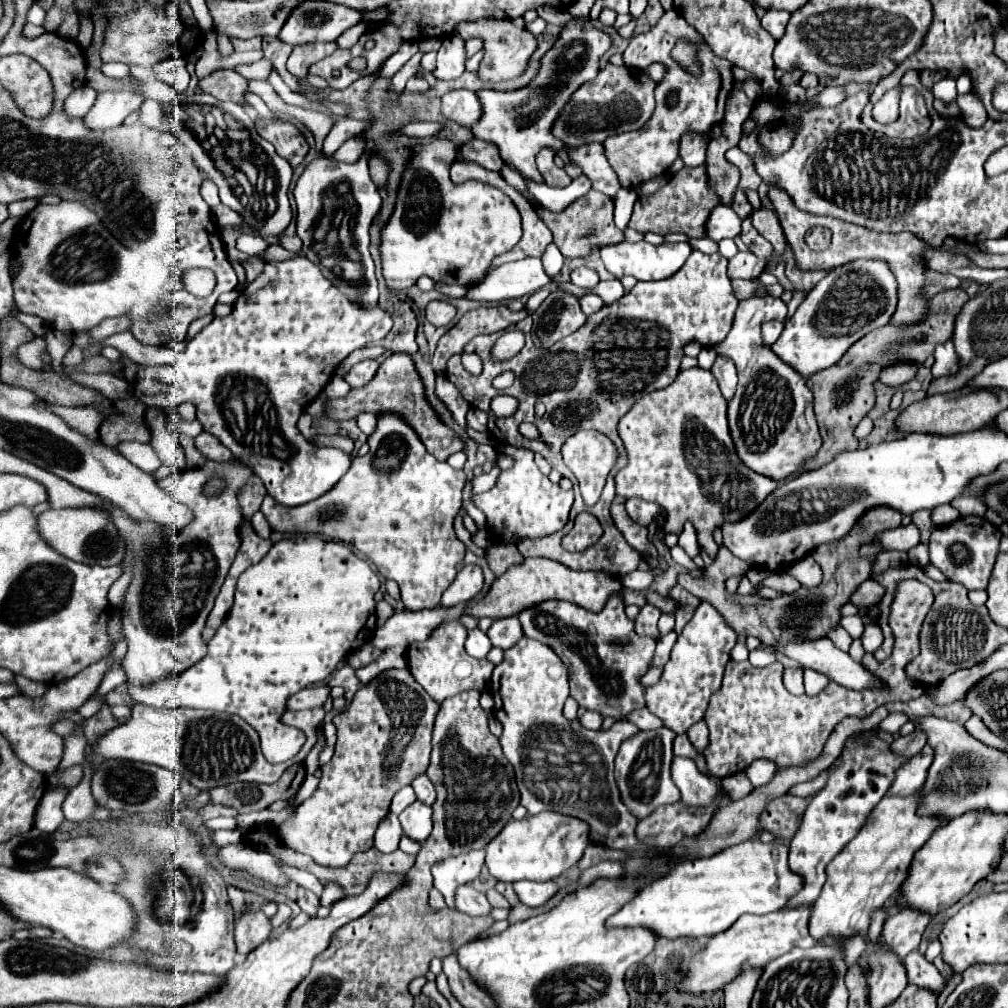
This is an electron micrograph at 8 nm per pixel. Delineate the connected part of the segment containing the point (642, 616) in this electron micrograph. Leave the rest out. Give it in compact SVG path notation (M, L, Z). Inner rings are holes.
M647 603L641 609L641 613L637 615L637 619L635 619L637 633L639 635L653 635L657 639L659 637L659 631L657 631L657 619L659 619L659 615L661 615L661 611L655 605Z

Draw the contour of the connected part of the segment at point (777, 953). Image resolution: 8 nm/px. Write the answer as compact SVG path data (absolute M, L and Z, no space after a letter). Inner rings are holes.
M801 907L797 911L775 911L769 915L741 915L727 931L709 939L709 943L697 951L689 967L683 971L683 979L675 985L679 993L707 993L721 989L729 979L739 973L741 963L751 961L751 965L765 967L771 959L781 957L793 947L809 949L813 947L813 937L807 931L809 909Z

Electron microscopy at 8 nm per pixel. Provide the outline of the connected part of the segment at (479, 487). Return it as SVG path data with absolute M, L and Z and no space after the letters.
M495 465L489 473L483 473L483 475L479 475L479 477L473 477L473 495L475 495L475 493L485 493L485 491L489 491L489 489L495 485L499 473L501 473L501 469Z

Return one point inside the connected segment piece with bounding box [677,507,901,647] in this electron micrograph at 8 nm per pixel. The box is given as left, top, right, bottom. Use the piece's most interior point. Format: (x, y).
(809, 614)

